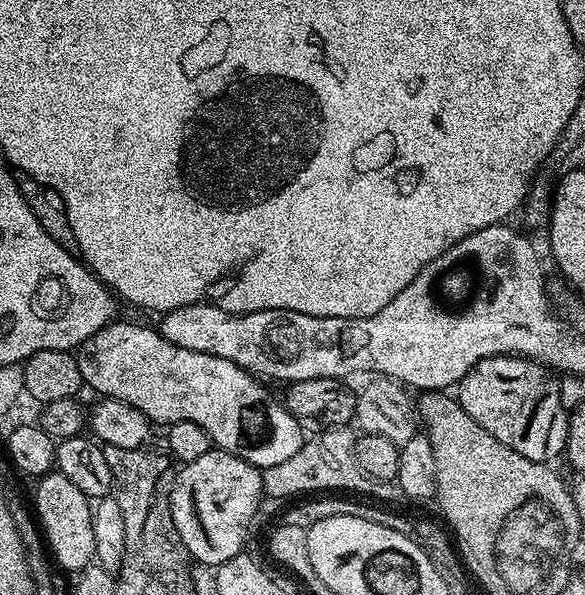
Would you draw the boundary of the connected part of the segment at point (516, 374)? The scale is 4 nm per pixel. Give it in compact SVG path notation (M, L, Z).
M499 355L478 361L470 373L458 384L458 398L462 409L486 429L486 433L494 433L502 445L510 445L514 453L522 453L522 457L530 457L530 461L551 464L565 454L564 446L568 440L569 412L562 405L559 396L560 384L550 374L549 368L541 367L530 359L521 359L519 355Z

